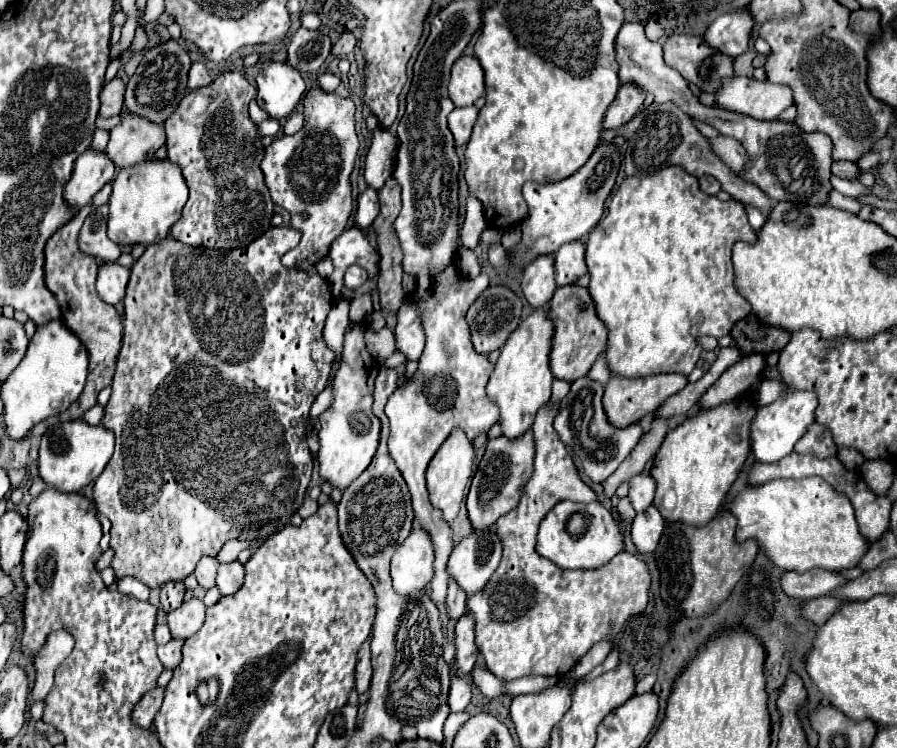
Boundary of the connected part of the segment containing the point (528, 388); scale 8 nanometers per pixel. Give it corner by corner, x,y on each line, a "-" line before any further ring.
548,305
534,309
518,327
512,331
508,341
502,347
500,359
488,381
488,397
496,401
500,409
502,435
518,437
532,423
536,411
550,399
552,371
550,371
550,349
552,349
554,323
548,319

